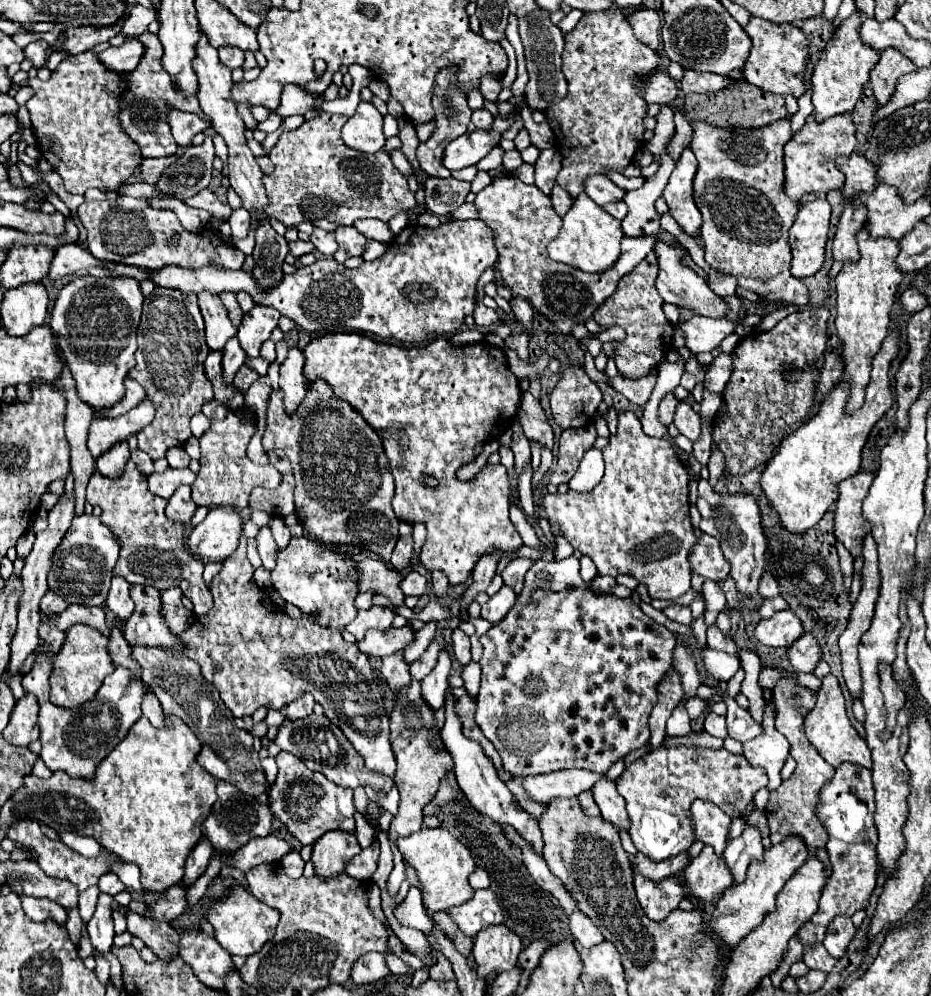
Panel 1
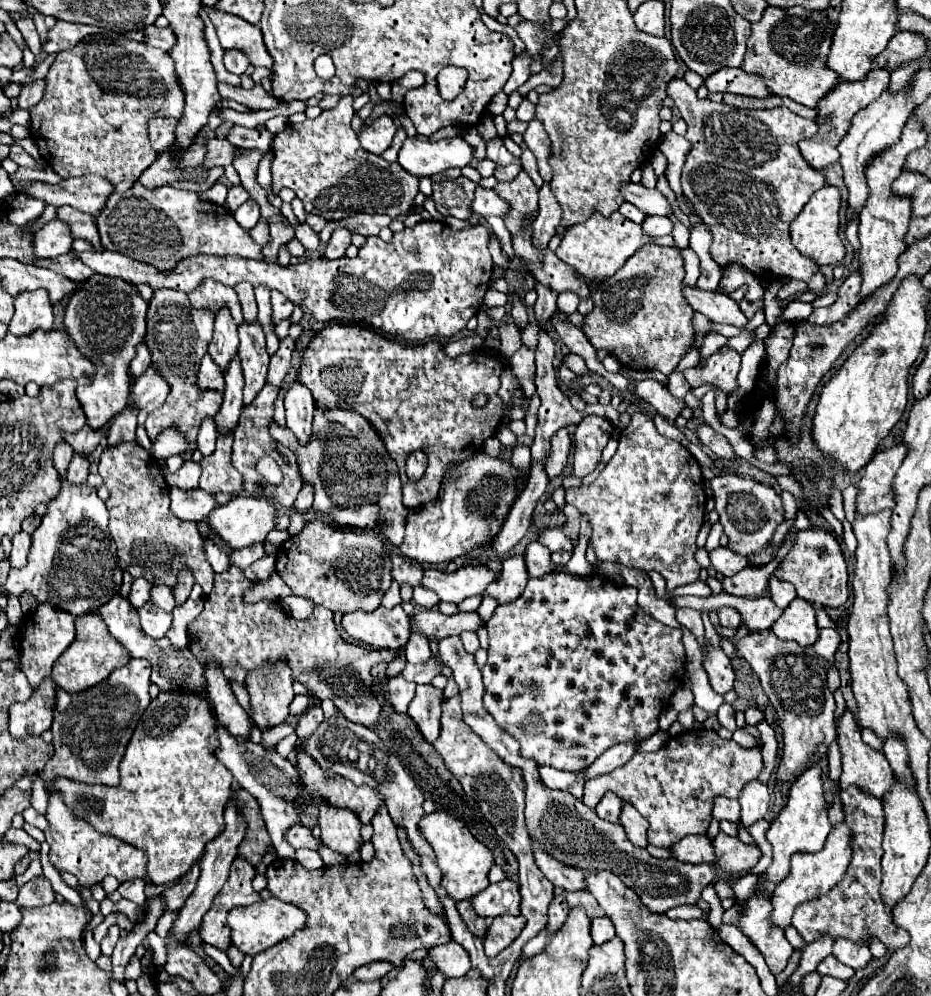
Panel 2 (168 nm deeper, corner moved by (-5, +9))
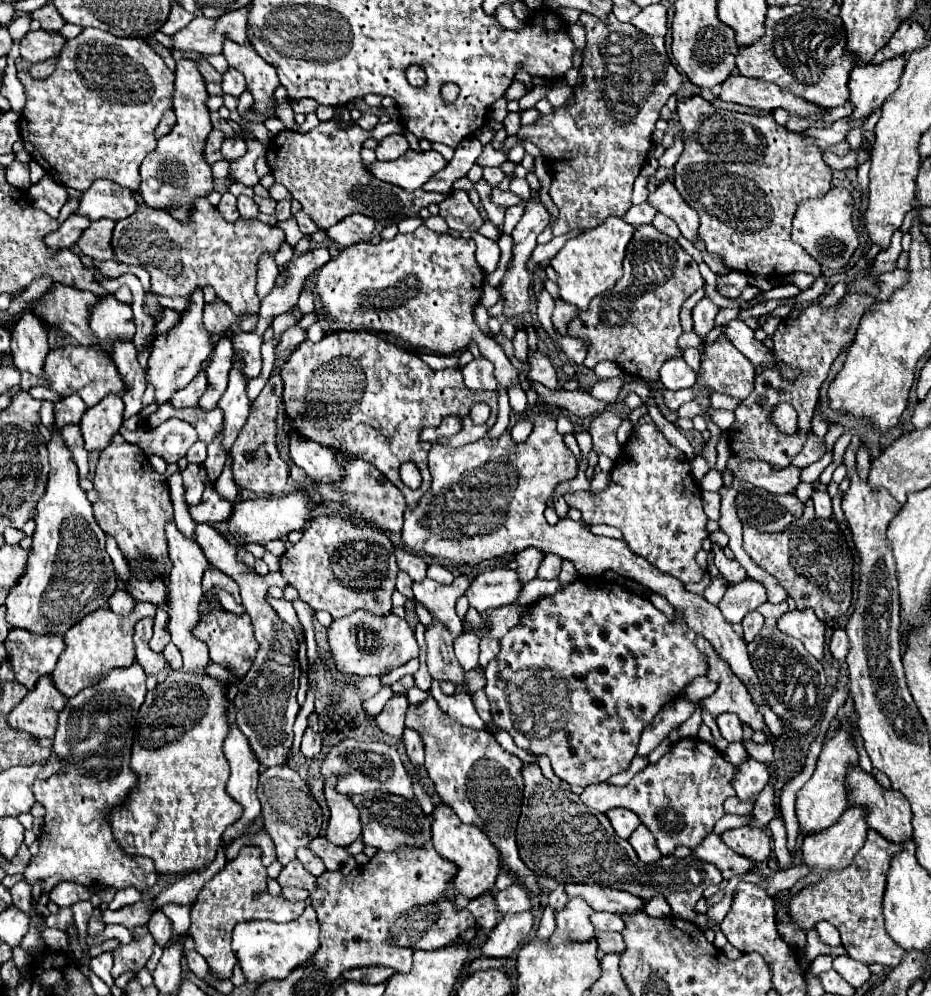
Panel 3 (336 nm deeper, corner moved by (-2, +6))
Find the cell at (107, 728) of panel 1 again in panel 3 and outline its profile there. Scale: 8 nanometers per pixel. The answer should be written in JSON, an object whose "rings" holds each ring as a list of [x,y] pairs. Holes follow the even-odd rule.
{"rings":[[[133,662],[127,668],[111,670],[101,682],[99,690],[95,688],[95,708],[85,710],[81,706],[67,704],[59,712],[59,724],[53,738],[53,752],[57,754],[61,762],[61,770],[57,776],[51,776],[47,780],[35,780],[33,794],[35,800],[41,802],[47,810],[45,814],[45,828],[39,836],[39,854],[31,858],[25,880],[29,884],[35,884],[37,880],[43,880],[43,890],[51,890],[57,882],[69,880],[79,882],[83,886],[115,886],[119,890],[135,886],[137,890],[145,890],[155,884],[157,872],[151,858],[143,856],[129,856],[119,848],[115,842],[107,822],[105,822],[105,808],[113,808],[125,802],[125,796],[135,788],[137,776],[129,768],[129,756],[131,756],[131,744],[133,744],[133,732],[135,732],[135,716],[139,712],[139,706],[145,700],[145,678],[147,674],[143,668]]]}

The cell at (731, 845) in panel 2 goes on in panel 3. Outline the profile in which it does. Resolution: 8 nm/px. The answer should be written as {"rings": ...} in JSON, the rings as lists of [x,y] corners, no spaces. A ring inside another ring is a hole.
{"rings":[[[735,828],[735,830],[725,830],[721,834],[721,840],[737,854],[753,860],[753,862],[763,862],[769,852],[771,852],[771,838],[767,836],[765,830],[759,828]]]}

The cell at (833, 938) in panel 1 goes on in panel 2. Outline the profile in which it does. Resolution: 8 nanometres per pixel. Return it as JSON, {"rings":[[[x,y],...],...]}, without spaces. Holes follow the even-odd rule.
{"rings":[[[842,937],[836,939],[832,955],[840,963],[844,963],[844,965],[848,965],[852,969],[862,969],[862,967],[866,967],[872,961],[870,949],[866,945],[858,945],[858,943],[852,943],[852,941],[842,939]]]}

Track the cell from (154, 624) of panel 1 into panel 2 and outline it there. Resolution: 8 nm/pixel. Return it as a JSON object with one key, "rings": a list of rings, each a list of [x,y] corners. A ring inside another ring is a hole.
{"rings":[[[144,577],[134,579],[132,589],[130,589],[130,593],[128,593],[131,606],[138,608],[150,600],[150,589],[152,589],[152,585],[150,585],[148,581],[144,581]]]}

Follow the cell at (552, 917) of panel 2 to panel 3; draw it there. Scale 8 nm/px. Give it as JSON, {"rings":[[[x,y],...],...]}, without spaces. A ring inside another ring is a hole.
{"rings":[[[557,886],[553,892],[549,892],[549,896],[547,896],[547,906],[551,906],[555,912],[561,912],[561,910],[565,908],[567,900],[569,900],[569,898],[567,898],[563,886]]]}

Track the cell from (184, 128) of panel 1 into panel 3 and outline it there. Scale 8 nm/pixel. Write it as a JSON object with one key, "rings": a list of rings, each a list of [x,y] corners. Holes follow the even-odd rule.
{"rings":[[[85,28],[77,38],[67,40],[67,44],[63,46],[63,50],[57,58],[55,72],[47,80],[43,80],[43,82],[31,80],[29,72],[25,72],[25,70],[19,72],[19,80],[23,82],[25,96],[27,96],[27,104],[21,112],[21,138],[23,138],[23,144],[25,144],[25,150],[31,154],[31,158],[37,164],[41,164],[45,168],[45,172],[53,180],[57,180],[63,186],[75,188],[79,192],[85,192],[91,186],[91,182],[97,180],[97,178],[113,180],[119,186],[129,188],[129,190],[139,188],[139,166],[141,166],[143,158],[155,148],[155,128],[161,122],[161,118],[165,116],[165,112],[169,112],[173,108],[173,72],[167,68],[167,64],[161,60],[161,56],[151,46],[147,46],[141,38],[139,40],[137,38],[117,38],[117,36],[113,36],[109,32],[103,32],[103,30]]]}

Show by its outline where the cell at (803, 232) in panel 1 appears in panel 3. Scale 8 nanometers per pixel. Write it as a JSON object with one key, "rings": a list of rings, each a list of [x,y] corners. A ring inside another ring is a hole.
{"rings":[[[831,188],[821,198],[803,200],[793,218],[791,238],[793,242],[801,244],[823,268],[841,270],[849,264],[855,248],[859,246],[859,240],[851,222],[851,212],[853,212],[853,198],[845,188]]]}

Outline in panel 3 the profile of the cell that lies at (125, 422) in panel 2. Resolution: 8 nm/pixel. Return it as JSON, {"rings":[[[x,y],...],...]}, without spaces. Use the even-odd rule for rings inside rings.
{"rings":[[[131,340],[117,342],[113,348],[113,362],[119,370],[119,376],[125,384],[125,390],[121,392],[121,398],[125,402],[125,420],[139,414],[141,410],[141,398],[147,386],[147,380],[143,376],[143,368],[137,362],[137,352]]]}

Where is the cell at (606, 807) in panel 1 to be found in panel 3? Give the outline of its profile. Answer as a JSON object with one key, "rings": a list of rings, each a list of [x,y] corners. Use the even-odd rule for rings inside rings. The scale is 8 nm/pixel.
{"rings":[[[639,824],[637,830],[629,836],[629,844],[635,848],[639,860],[643,860],[643,862],[655,862],[661,858],[661,852],[655,844],[655,838],[651,836],[651,832],[643,824]]]}

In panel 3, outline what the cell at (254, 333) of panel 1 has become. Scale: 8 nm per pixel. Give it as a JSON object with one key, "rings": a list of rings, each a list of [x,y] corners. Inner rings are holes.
{"rings":[[[239,352],[235,362],[233,362],[233,368],[229,372],[227,392],[223,394],[223,398],[217,404],[225,412],[225,438],[223,438],[223,446],[227,450],[231,448],[231,444],[237,438],[237,434],[245,426],[245,422],[249,418],[249,410],[251,410],[251,400],[247,398],[249,378],[243,374],[243,366],[245,366],[245,362],[243,362],[243,356]]]}

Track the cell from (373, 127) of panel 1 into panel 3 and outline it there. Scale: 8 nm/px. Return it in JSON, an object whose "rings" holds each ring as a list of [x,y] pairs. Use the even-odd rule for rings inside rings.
{"rings":[[[391,134],[379,142],[379,146],[375,148],[375,154],[377,154],[377,160],[397,160],[403,152],[407,152],[407,148],[409,148],[409,142],[403,134]]]}

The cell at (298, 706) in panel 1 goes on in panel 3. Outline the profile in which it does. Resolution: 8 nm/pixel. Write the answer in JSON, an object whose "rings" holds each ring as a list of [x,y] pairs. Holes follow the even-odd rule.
{"rings":[[[307,728],[301,740],[301,754],[307,758],[315,758],[319,752],[321,752],[321,736],[311,728]]]}

